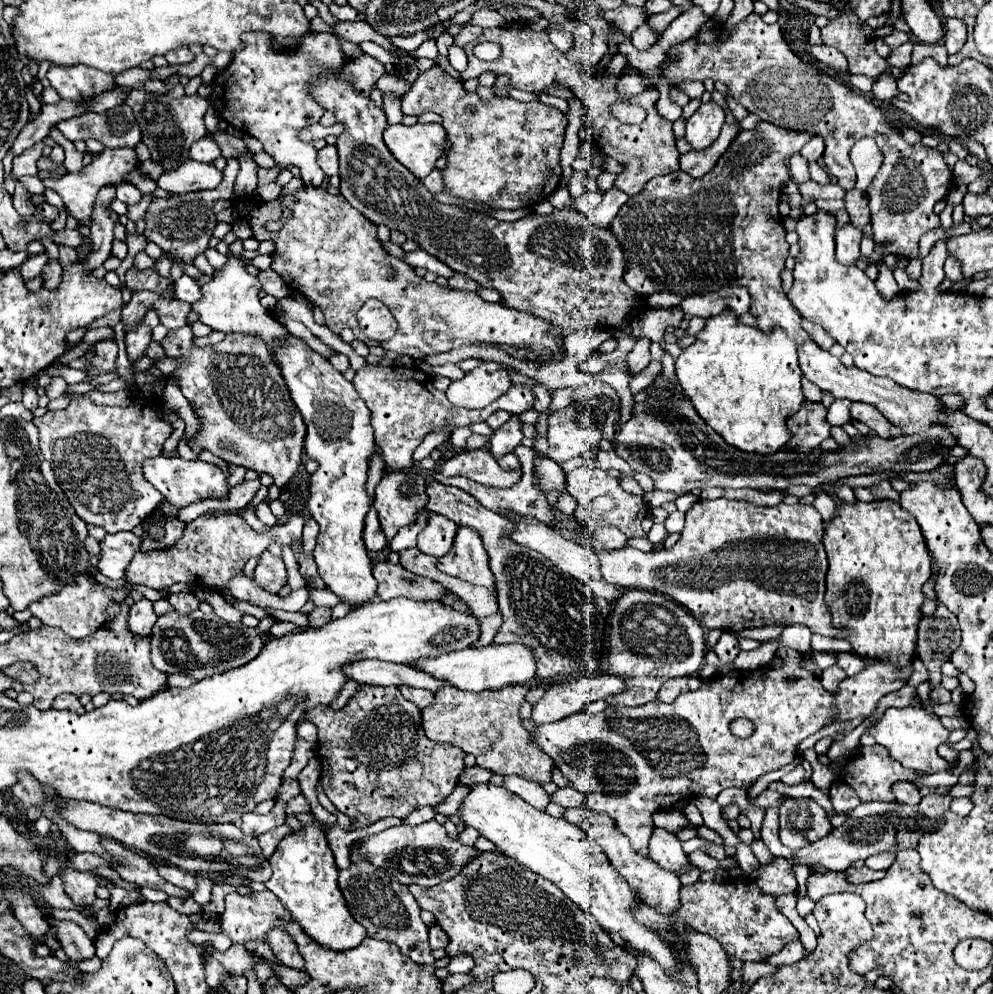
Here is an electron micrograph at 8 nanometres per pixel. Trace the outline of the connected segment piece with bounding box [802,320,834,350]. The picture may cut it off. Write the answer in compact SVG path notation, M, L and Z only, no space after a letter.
M804 320L802 326L804 326L804 330L810 334L810 338L812 338L820 348L828 350L828 348L834 344L832 336L828 336L828 332L824 332L824 328L820 328L820 326L816 326L816 324L808 324L808 320Z

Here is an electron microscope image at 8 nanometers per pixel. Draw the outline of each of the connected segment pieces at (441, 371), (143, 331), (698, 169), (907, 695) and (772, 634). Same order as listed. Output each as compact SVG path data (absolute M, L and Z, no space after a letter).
M444 364L444 366L434 366L432 376L446 376L450 380L458 380L460 376L464 376L464 372L456 364Z
M136 326L126 334L126 352L131 363L144 357L145 351L152 341L152 328L148 326Z
M736 122L736 124L724 124L722 126L722 132L720 132L720 136L716 138L716 142L712 144L712 148L706 148L704 152L696 152L696 150L692 150L692 152L688 152L688 154L682 154L680 156L680 168L686 172L686 174L690 174L692 178L700 178L700 176L704 176L706 172L710 172L714 166L716 166L716 162L718 162L718 158L726 152L726 148L730 146L730 142L740 134L740 124Z
M904 686L904 688L900 688L900 690L896 690L896 692L884 696L884 698L880 700L880 704L878 704L876 716L872 716L872 718L880 718L880 716L884 714L886 708L892 708L892 706L896 706L896 708L898 708L898 706L908 706L916 694L918 694L916 688L912 688L912 686Z
M772 624L762 628L746 629L736 634L737 639L751 638L761 643L778 638L783 632L785 625Z

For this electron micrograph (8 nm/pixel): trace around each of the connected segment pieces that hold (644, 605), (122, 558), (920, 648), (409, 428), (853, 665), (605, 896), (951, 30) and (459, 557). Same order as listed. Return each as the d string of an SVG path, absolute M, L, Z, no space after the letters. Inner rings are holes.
M628 590L616 600L610 612L610 646L606 656L608 668L602 674L624 680L624 690L618 696L606 698L606 702L618 708L642 706L656 700L666 680L698 674L706 656L706 632L672 598L646 590Z
M132 532L106 534L106 538L100 540L100 548L102 558L98 560L98 570L108 578L120 580L128 560L132 560L132 556L140 550L140 538L136 538Z
M938 604L936 612L920 620L916 656L930 672L930 690L940 686L940 666L960 646L960 628L956 616L944 604Z
M364 366L356 372L352 382L356 392L366 402L372 412L372 426L376 446L382 450L384 462L394 470L406 470L412 466L412 452L424 440L430 430L442 426L470 426L472 422L484 422L492 412L506 410L510 414L519 414L533 408L534 396L527 386L512 386L500 400L488 404L486 408L472 410L472 408L458 408L452 406L444 392L432 386L428 374L418 368L384 368L384 366ZM412 376L420 376L418 380Z
M838 654L838 666L844 668L848 676L856 676L860 670L864 670L866 660L858 654Z
M474 784L470 792L464 796L458 816L466 826L476 828L482 836L492 840L500 852L516 860L518 864L530 868L534 874L554 882L572 902L576 902L582 910L596 918L596 922L610 932L610 936L620 936L628 948L640 948L642 952L652 954L668 974L676 974L676 958L670 948L664 946L660 936L640 924L630 910L632 902L636 902L634 890L616 876L612 864L608 864L602 848L584 836L580 828L566 822L564 818L552 818L546 812L540 812L508 792L502 786L494 784Z
M946 20L944 30L946 30L946 34L944 34L944 46L946 46L948 54L960 52L964 42L966 42L964 22L960 22L960 20Z
M460 528L452 552L448 556L442 556L438 560L438 566L450 576L458 576L470 584L482 584L492 590L492 594L496 594L494 576L488 568L488 554L484 550L480 534L474 528Z

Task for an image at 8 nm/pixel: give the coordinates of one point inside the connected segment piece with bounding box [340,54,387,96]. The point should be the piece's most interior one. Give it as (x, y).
(364, 71)

